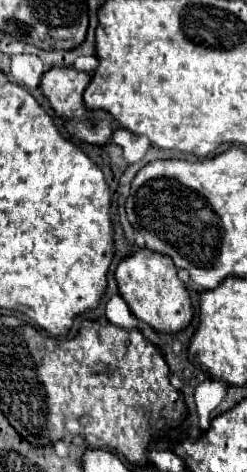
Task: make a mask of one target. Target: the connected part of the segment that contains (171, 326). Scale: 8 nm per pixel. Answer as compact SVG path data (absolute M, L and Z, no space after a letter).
M138 249L126 257L116 269L116 281L122 299L128 303L130 311L150 325L158 333L180 333L192 323L194 309L184 283L178 279L178 269L166 255L158 255L150 249Z

